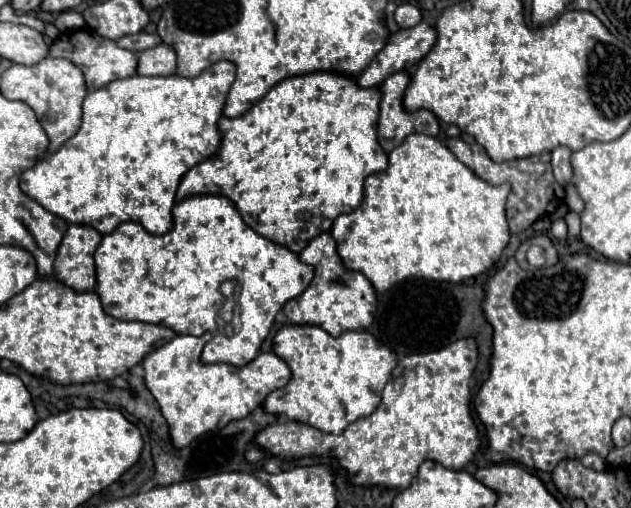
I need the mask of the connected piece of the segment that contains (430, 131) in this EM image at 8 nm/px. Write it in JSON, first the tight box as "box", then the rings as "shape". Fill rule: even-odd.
{"box":[377,71,439,153],"shape":[[[399,71],[391,75],[381,87],[381,103],[379,103],[379,121],[377,121],[377,139],[385,153],[393,151],[407,135],[423,133],[437,137],[439,121],[431,111],[415,111],[409,113],[403,109],[403,93],[409,85],[409,75]]]}

